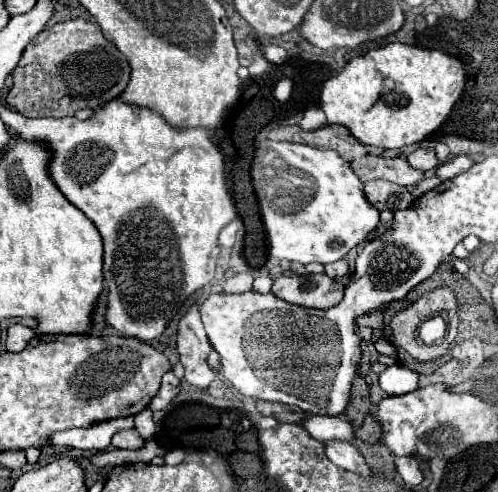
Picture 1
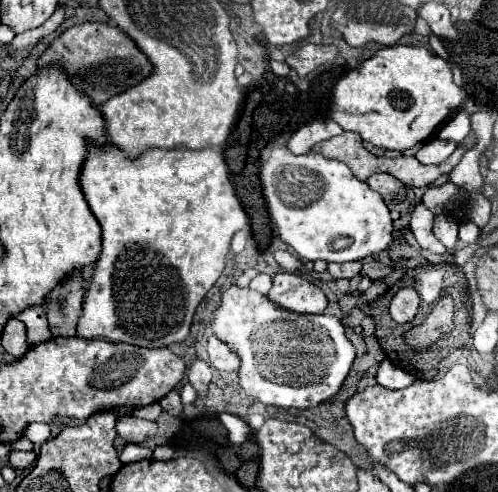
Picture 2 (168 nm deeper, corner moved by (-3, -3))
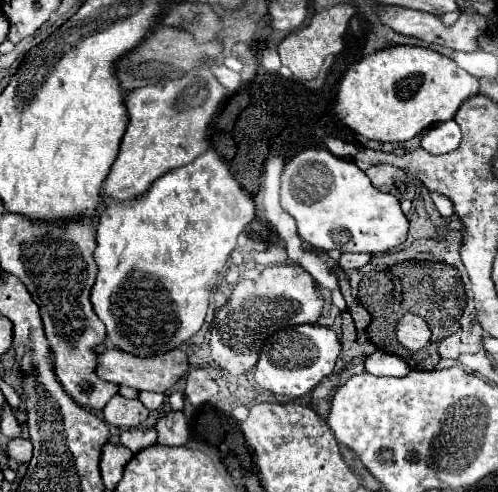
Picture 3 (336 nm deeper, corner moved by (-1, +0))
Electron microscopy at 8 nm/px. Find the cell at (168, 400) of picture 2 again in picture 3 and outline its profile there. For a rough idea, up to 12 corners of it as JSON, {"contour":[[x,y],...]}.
{"contour":[[173,410],[155,428],[157,444],[183,446],[191,435],[185,414]]}

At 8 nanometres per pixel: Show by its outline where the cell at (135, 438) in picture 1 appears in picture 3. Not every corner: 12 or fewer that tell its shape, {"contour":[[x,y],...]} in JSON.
{"contour":[[115,394],[103,408],[105,420],[135,428],[149,410],[139,400]]}

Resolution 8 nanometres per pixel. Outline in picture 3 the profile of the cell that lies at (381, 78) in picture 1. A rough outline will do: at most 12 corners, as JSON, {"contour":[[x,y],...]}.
{"contour":[[391,46],[343,76],[337,116],[405,142],[451,120],[479,80],[423,46]]}

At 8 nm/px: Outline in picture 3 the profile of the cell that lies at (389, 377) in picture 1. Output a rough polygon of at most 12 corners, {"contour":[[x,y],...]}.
{"contour":[[383,350],[365,358],[375,376],[405,376],[405,360]]}

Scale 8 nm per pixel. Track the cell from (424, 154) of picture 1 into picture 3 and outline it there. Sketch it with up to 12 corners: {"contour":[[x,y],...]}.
{"contour":[[455,120],[439,122],[421,134],[431,154],[455,150],[461,130]]}

